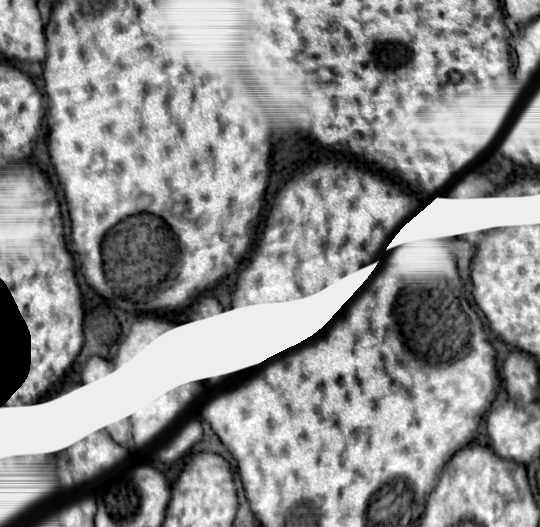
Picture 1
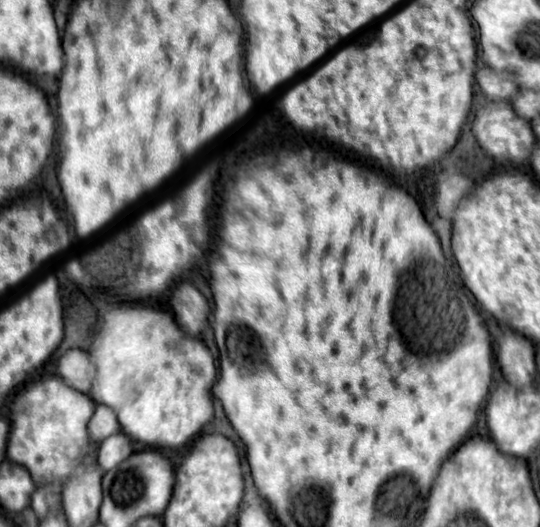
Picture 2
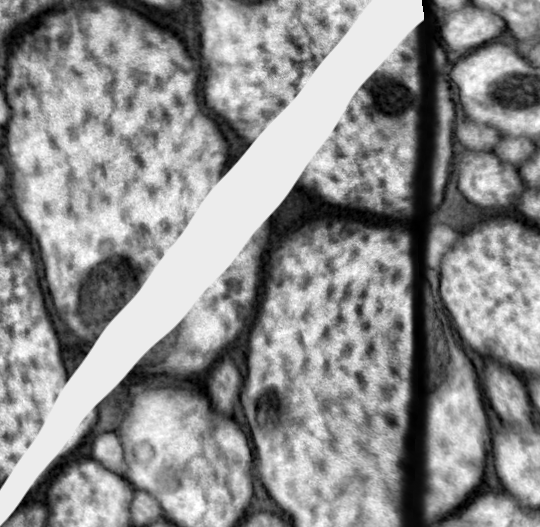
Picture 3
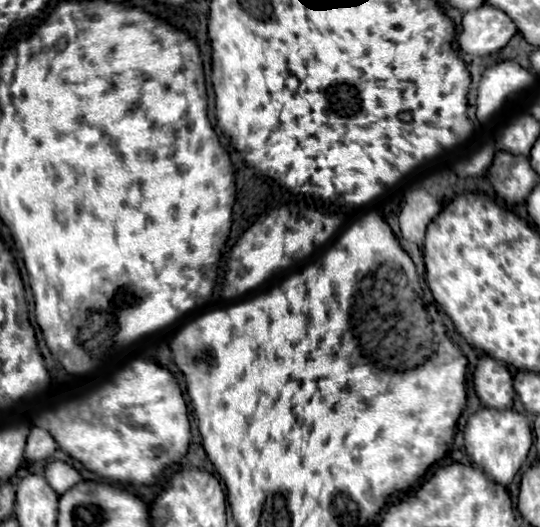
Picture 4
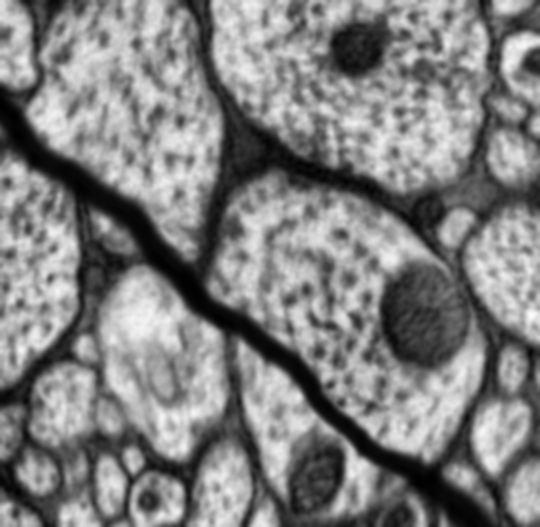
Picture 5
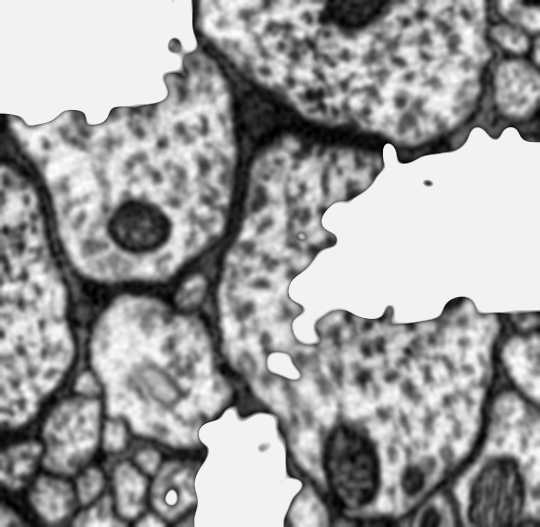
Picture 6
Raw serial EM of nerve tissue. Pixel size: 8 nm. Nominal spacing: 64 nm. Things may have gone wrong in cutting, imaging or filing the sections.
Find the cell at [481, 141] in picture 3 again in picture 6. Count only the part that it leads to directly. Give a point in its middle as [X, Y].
[515, 41]

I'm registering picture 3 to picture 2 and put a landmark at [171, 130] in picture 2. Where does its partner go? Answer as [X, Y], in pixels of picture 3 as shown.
[127, 150]

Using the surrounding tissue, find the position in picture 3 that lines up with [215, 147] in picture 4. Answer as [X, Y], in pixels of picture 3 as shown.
[204, 118]

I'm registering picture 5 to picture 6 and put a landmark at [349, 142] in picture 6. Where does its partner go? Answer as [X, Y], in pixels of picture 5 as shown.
[338, 178]

